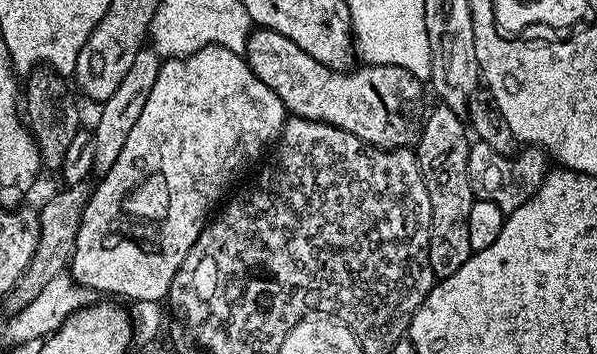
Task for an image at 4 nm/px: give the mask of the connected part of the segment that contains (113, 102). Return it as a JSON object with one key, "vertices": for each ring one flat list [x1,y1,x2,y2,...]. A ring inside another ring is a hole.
{"vertices":[[144,46,133,58,129,70,125,73,125,78,121,78,121,86,109,94,109,98,102,101,99,117,95,120,93,131,95,141,93,142,93,154,95,155,94,175,101,178,109,170,113,170,113,162,121,154,121,150,128,140,129,134,133,131,133,126,137,123,137,117,141,114,141,109,145,106,145,101,149,99,149,93,153,91,153,82,157,82,161,56,158,51]]}

